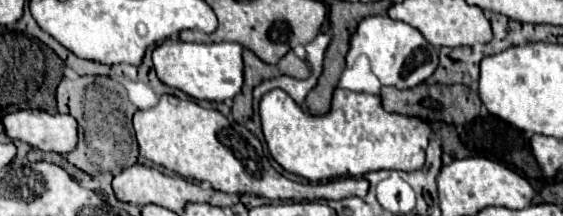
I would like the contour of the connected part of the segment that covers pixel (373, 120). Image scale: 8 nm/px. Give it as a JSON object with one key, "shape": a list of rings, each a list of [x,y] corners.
{"shape":[[[282,89],[268,91],[260,101],[260,119],[262,131],[270,149],[270,155],[290,173],[300,175],[308,181],[328,181],[334,177],[360,177],[380,169],[396,171],[418,171],[426,161],[426,147],[432,135],[432,127],[418,117],[394,115],[382,109],[382,99],[378,95],[354,93],[346,89],[336,89],[332,99],[332,109],[326,115],[308,115],[304,113],[290,95]]]}

